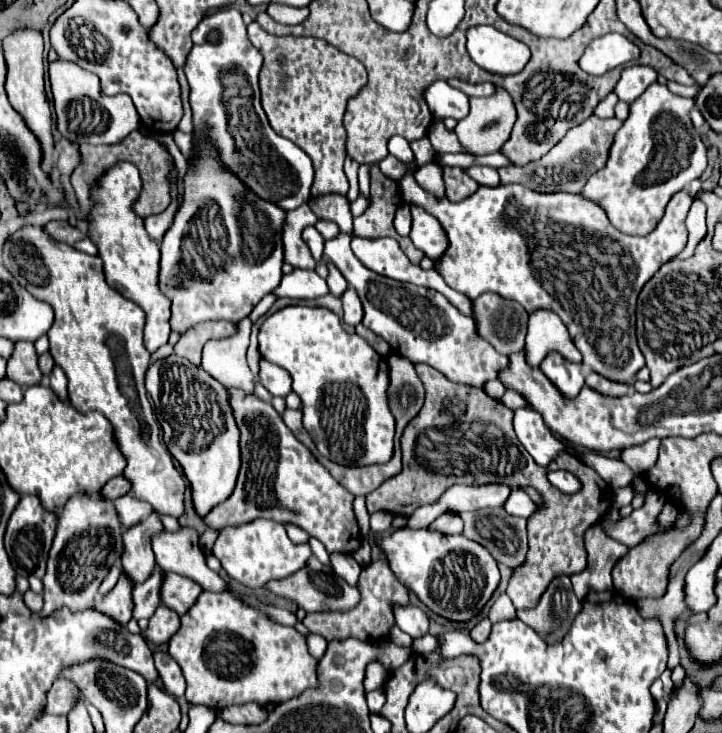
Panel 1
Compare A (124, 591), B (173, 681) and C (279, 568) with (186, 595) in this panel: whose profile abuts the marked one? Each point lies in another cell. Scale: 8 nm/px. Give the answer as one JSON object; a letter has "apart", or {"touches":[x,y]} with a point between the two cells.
{"A":"apart","B":"apart","C":"apart"}

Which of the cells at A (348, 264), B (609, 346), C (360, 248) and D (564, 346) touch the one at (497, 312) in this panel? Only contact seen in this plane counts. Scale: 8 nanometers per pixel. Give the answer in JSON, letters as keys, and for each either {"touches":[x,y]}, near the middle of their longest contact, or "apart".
{"A":{"touches":[475,325]},"B":{"touches":[505,298]},"C":{"touches":[471,308]},"D":{"touches":[527,328]}}

